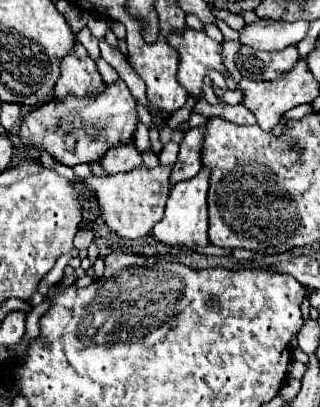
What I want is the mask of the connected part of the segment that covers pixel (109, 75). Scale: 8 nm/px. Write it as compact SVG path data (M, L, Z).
M102 57L96 60L98 71L100 72L104 82L111 84L119 79L118 73L110 66Z

